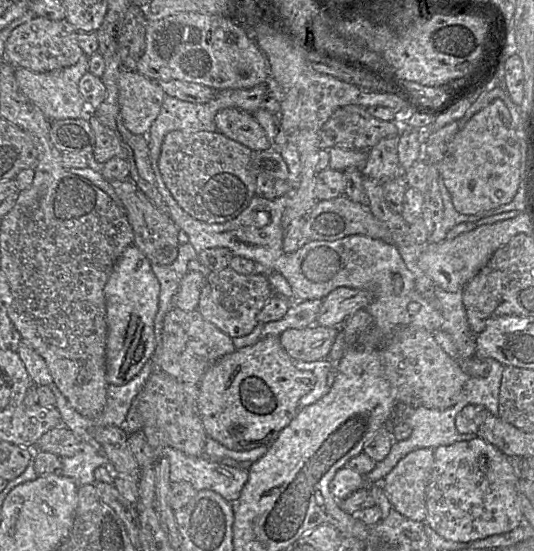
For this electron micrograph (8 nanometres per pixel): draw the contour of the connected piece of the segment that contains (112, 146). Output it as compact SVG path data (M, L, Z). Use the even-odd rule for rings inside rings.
M93 114L88 115L87 118L95 136L92 159L99 164L103 164L114 157L127 160L127 150L117 134L102 124Z

